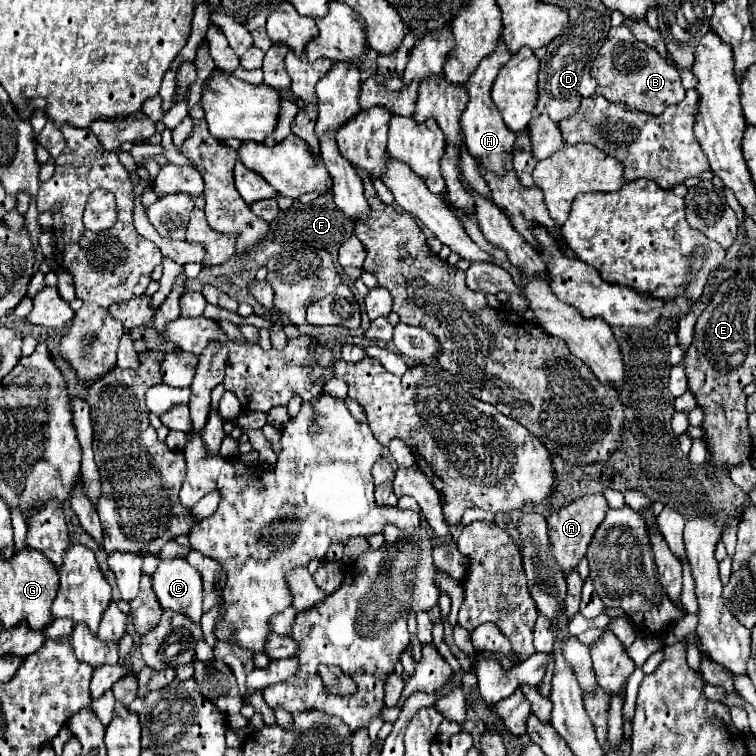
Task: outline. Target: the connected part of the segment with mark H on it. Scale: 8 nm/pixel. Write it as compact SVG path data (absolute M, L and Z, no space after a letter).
M500 42L496 52L480 62L478 70L470 76L470 82L468 82L468 98L470 100L468 100L466 110L462 114L462 134L464 134L466 150L474 156L474 160L482 168L494 172L496 176L502 176L512 170L512 150L514 150L514 140L516 140L516 134L506 128L506 124L502 122L502 116L498 114L498 110L494 108L494 102L490 98L492 82L494 82L498 70L508 60L510 60L510 52L504 48L504 42Z

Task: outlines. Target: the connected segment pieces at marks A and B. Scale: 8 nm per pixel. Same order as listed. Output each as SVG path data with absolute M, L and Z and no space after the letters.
M588 494L582 496L566 506L562 506L558 512L552 512L548 518L548 534L550 534L550 542L552 542L552 552L558 560L558 564L564 568L564 572L572 572L578 562L586 556L586 548L598 528L598 524L602 524L604 516L608 512L608 502L602 494Z
M628 26L612 28L600 54L594 60L592 76L598 82L598 92L610 102L624 102L630 108L647 114L660 115L664 110L684 98L684 86L680 82L674 64L662 60L662 56L634 38Z

